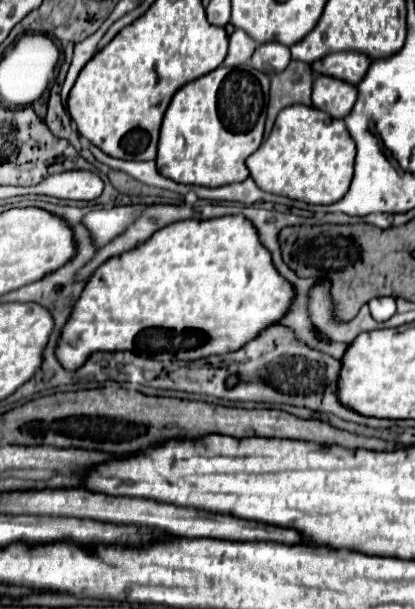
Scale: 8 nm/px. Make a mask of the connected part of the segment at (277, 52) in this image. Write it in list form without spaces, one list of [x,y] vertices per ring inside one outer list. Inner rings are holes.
[[[278,41],[258,45],[256,53],[252,55],[252,65],[268,75],[280,73],[280,69],[286,69],[288,61],[290,61],[290,49]]]

